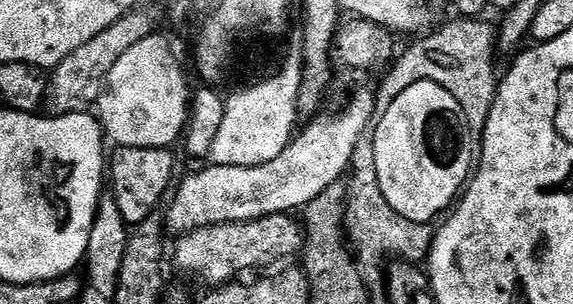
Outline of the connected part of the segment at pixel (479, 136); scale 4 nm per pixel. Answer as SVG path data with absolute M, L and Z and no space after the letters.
M452 18L449 24L421 35L417 39L420 40L417 44L410 45L404 53L401 51L391 67L383 73L385 76L380 88L375 89L375 119L380 120L384 117L386 110L390 110L391 104L398 99L398 94L402 94L402 90L406 90L406 86L414 86L414 82L423 80L434 82L442 86L442 90L450 90L450 94L454 94L454 102L458 102L462 110L462 129L464 128L462 147L467 152L479 153L480 142L484 139L484 127L488 121L490 100L484 96L472 96L467 100L460 88L488 87L492 90L497 87L496 72L492 69L492 44L494 48L498 36L493 25L491 28L490 25L483 24L484 22L480 18Z

